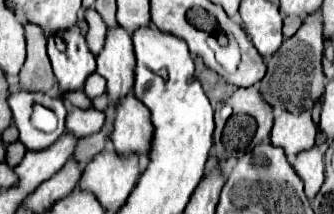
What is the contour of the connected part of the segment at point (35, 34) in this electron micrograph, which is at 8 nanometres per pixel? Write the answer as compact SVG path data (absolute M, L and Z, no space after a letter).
M23 22L23 26L27 38L27 60L19 74L19 86L23 90L53 94L51 90L55 88L55 76L45 52L47 36L43 34L43 30L39 30L39 26L27 26L27 22Z

